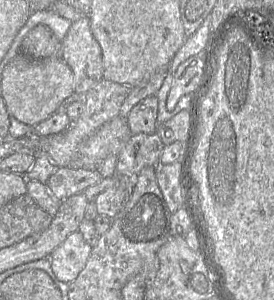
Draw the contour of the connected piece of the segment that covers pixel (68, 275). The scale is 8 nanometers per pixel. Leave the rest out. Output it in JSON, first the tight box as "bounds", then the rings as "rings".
{"bounds":[50,231,91,284],"rings":[[[79,231],[71,233],[50,255],[54,275],[67,284],[74,281],[91,254],[89,245]]]}

